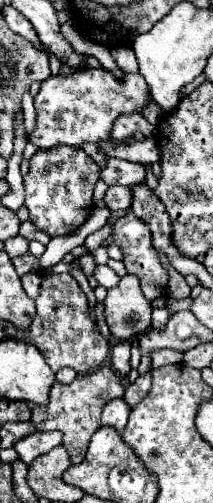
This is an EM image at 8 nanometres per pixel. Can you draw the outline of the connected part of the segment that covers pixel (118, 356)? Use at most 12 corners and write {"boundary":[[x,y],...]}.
{"boundary":[[118,341],[112,349],[112,367],[130,371],[130,341]]}

